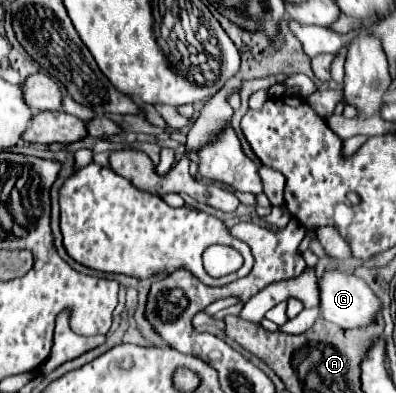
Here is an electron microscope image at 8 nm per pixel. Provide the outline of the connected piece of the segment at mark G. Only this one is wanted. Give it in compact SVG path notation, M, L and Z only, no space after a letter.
M336 267L324 271L324 275L318 279L318 289L320 289L320 315L342 329L356 329L370 325L380 309L380 299L360 277L344 273Z

